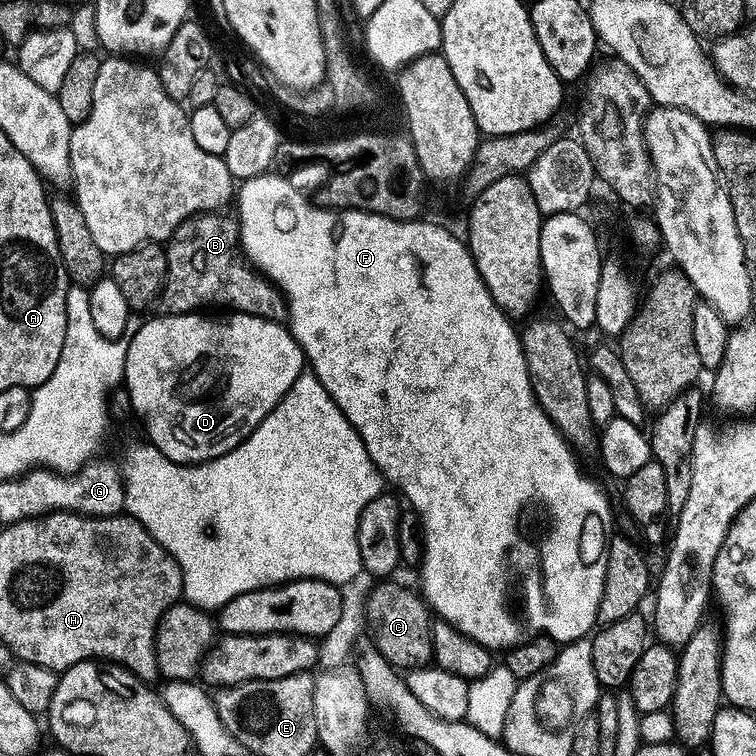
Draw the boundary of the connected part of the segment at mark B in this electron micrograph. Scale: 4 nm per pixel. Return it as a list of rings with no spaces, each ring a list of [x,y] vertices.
[[[205,214],[187,220],[181,228],[167,241],[168,282],[164,285],[162,304],[165,304],[167,315],[186,316],[199,313],[201,310],[231,310],[247,316],[257,316],[275,324],[284,324],[288,319],[288,302],[283,292],[272,284],[261,272],[253,268],[244,255],[240,244],[240,222],[235,215]]]

